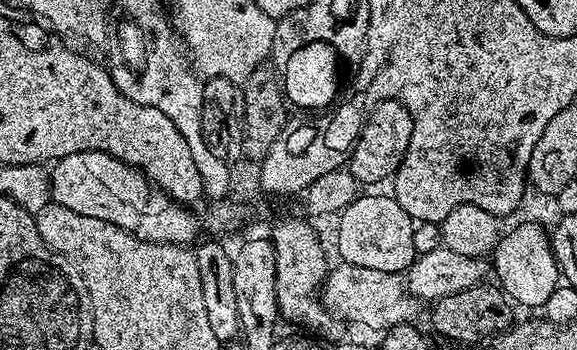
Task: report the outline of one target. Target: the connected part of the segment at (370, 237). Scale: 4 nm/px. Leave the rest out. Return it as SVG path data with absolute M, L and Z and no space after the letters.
M361 195L357 197L354 203L350 203L344 208L344 212L339 214L338 221L340 221L340 226L336 229L336 245L340 248L339 260L345 265L371 267L373 271L403 274L417 260L417 226L414 224L410 214L397 203L395 196L367 197L367 195Z

